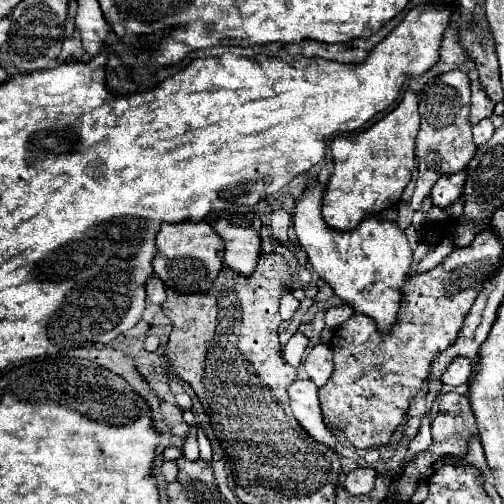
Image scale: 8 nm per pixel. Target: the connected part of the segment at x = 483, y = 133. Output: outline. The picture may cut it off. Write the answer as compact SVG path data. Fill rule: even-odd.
M481 119L477 125L473 125L473 141L477 147L481 147L483 143L487 143L491 139L491 135L495 133L495 127L491 123L491 119Z

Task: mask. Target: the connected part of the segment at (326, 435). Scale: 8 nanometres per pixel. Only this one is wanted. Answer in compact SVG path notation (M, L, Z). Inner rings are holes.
M311 379L293 381L289 385L289 401L291 401L293 415L303 425L303 429L311 437L315 437L315 441L331 445L331 449L337 449L343 457L357 462L363 460L353 446L343 447L341 443L337 443L337 437L327 431L319 409L319 387Z

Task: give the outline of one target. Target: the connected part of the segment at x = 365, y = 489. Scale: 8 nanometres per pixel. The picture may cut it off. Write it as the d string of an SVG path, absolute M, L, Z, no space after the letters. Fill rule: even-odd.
M355 469L345 477L343 487L351 493L351 495L365 495L373 489L375 483L375 471L373 469Z

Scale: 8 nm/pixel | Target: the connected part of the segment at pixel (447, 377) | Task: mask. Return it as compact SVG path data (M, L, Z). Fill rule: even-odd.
M457 357L451 361L451 365L445 369L441 381L447 385L461 385L465 381L469 381L471 377L471 361L467 357Z

